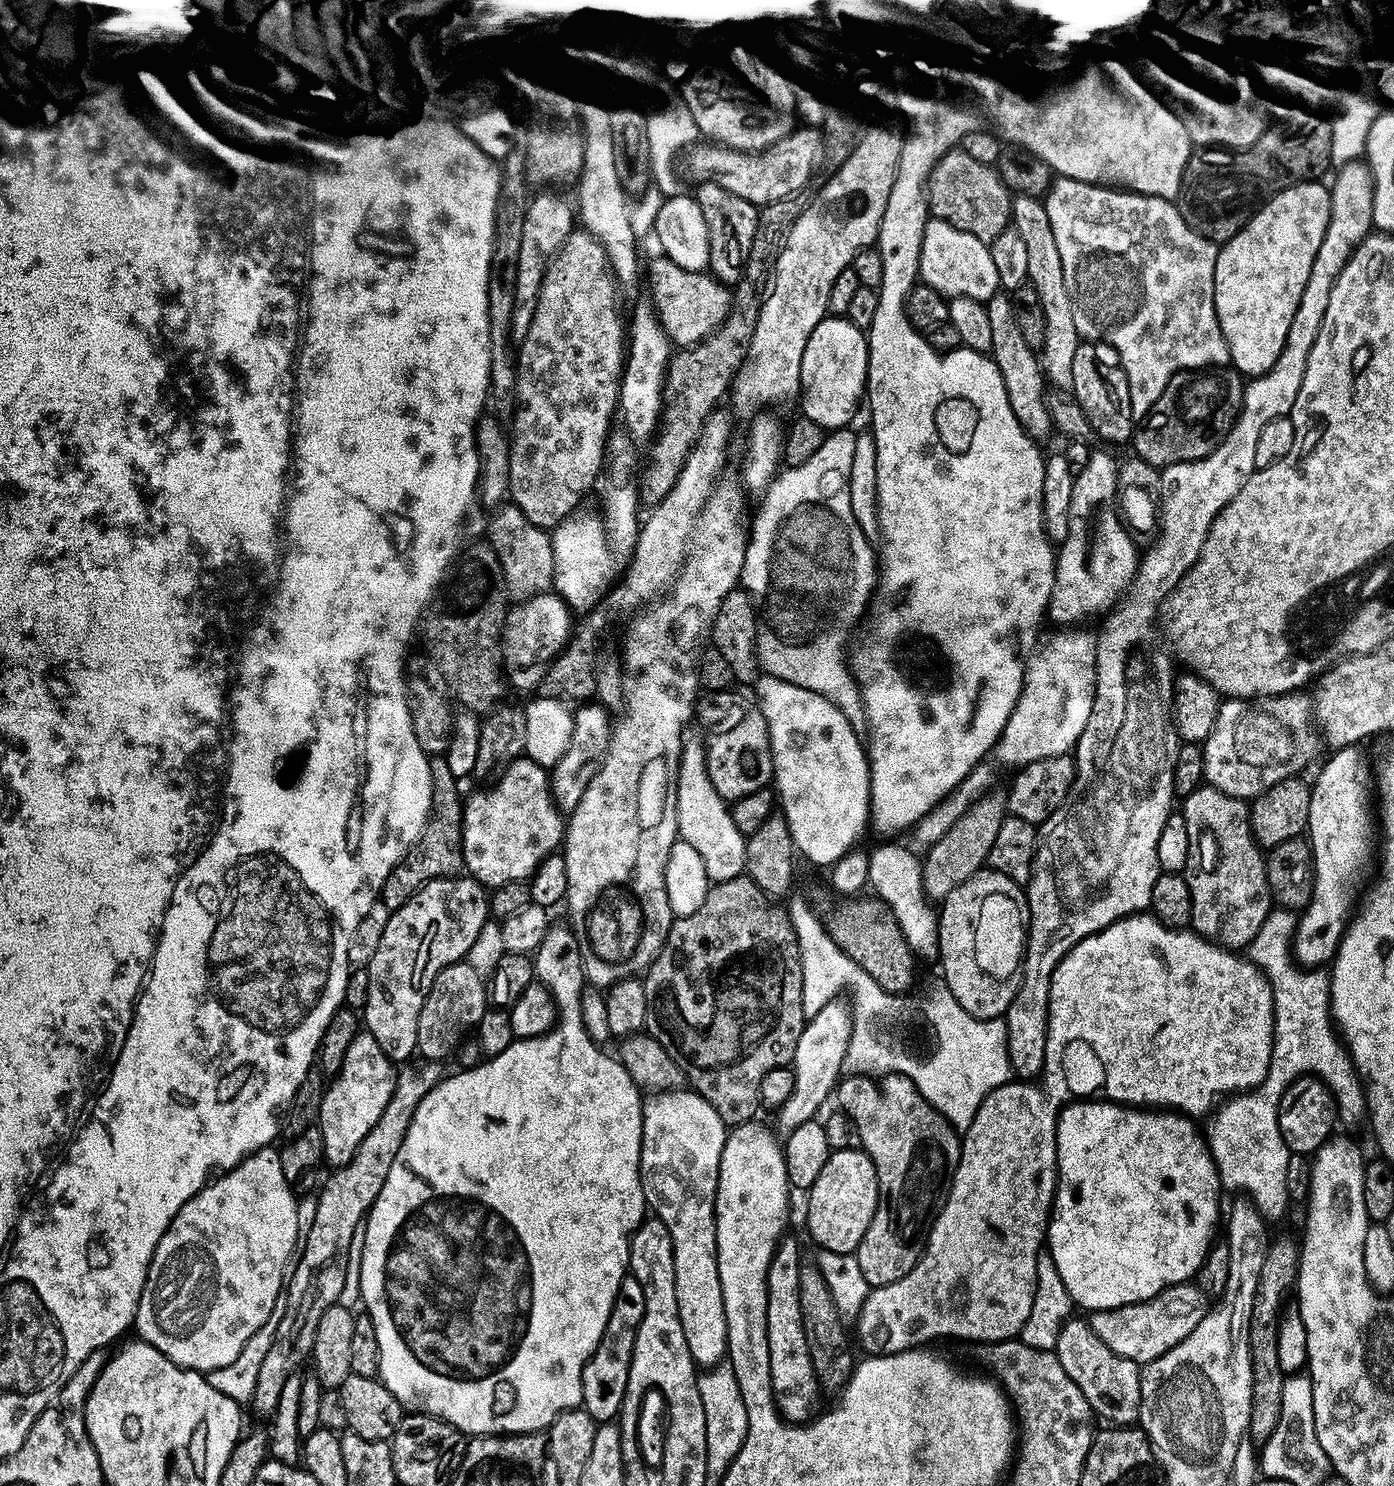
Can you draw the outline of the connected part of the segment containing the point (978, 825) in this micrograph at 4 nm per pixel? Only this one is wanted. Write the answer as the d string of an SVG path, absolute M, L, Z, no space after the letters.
M989 793L976 801L947 832L946 837L927 851L922 862L923 884L931 901L947 900L958 886L964 885L970 878L983 871L998 840L998 833L1007 818L1005 795Z

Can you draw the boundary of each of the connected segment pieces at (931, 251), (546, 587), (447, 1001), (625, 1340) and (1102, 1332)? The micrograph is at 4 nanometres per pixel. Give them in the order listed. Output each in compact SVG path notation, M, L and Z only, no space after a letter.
M935 218L929 221L924 232L920 275L923 283L938 290L948 300L966 298L987 304L1002 288L989 245Z
M504 506L495 513L490 522L490 543L502 562L502 570L513 592L524 598L533 598L553 591L556 563L552 537L545 529L530 522L528 515L520 508Z
M468 962L452 964L442 970L426 998L426 1006L422 1006L422 1018L418 1018L419 1055L428 1062L444 1062L447 1056L455 1057L465 1043L464 1035L471 1028L472 1031L479 1029L489 1009L490 992L485 977L480 976Z
M629 1274L618 1290L614 1310L610 1310L606 1334L602 1334L602 1342L582 1374L582 1408L590 1414L590 1418L596 1421L597 1425L613 1423L623 1410L623 1399L626 1398L631 1363L634 1360L635 1342L638 1341L638 1330L642 1327L645 1313L646 1299L642 1285Z
M1189 1282L1168 1288L1162 1295L1141 1304L1091 1313L1090 1327L1106 1346L1110 1346L1110 1350L1114 1350L1114 1354L1143 1366L1170 1354L1174 1346L1186 1342L1186 1338L1202 1326L1209 1311L1210 1297L1195 1283Z

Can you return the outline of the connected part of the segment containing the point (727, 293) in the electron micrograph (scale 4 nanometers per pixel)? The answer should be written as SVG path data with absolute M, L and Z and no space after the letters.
M659 259L648 268L648 280L652 283L650 303L671 343L677 349L693 348L724 325L732 313L733 293L729 285L710 274L687 272L670 259Z

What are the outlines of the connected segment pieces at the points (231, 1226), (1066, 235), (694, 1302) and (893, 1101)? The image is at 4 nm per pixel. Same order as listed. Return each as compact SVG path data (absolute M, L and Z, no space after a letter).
M269 1146L263 1148L261 1152L248 1156L241 1161L238 1167L225 1171L221 1176L224 1176L221 1180L213 1179L208 1187L202 1189L190 1202L186 1202L186 1206L182 1206L182 1210L166 1230L152 1259L152 1265L148 1271L148 1281L144 1287L142 1302L138 1306L134 1325L135 1331L140 1331L139 1339L143 1343L154 1346L154 1350L158 1350L163 1356L170 1358L170 1362L174 1362L180 1368L189 1368L192 1372L201 1374L216 1372L220 1368L230 1366L230 1362L235 1362L238 1354L242 1354L242 1350L246 1350L246 1342L250 1342L250 1338L254 1338L254 1334L258 1334L258 1330L262 1330L262 1326L273 1323L278 1312L278 1305L286 1292L286 1277L289 1275L290 1265L298 1252L296 1243L298 1242L300 1200L298 1196L295 1196L297 1193L293 1186L286 1180L286 1174L283 1173L282 1168L282 1158L275 1147Z
M1063 178L1055 181L1057 184L1048 192L1048 198L1043 201L1046 213L1049 214L1051 229L1054 230L1055 241L1062 256L1062 267L1065 270L1066 287L1070 294L1071 305L1074 308L1074 321L1078 334L1085 341L1099 342L1101 345L1113 348L1120 357L1118 363L1124 369L1130 382L1130 406L1137 422L1147 420L1154 402L1162 398L1166 386L1180 372L1207 370L1213 366L1228 366L1232 363L1232 349L1222 334L1220 319L1216 313L1216 267L1220 257L1220 248L1202 238L1182 218L1179 207L1171 200L1159 200L1153 196L1137 196L1134 192L1117 190L1111 186L1086 184L1077 180Z
M694 1090L655 1093L645 1099L640 1180L643 1182L647 1207L654 1210L653 1215L664 1223L672 1238L680 1318L691 1355L702 1368L717 1367L721 1363L719 1361L725 1359L728 1350L728 1323L717 1266L716 1200L722 1151L729 1135L721 1115Z
M855 1074L841 1079L839 1096L839 1107L847 1116L854 1118L854 1126L858 1126L858 1134L862 1134L862 1151L874 1162L880 1187L880 1201L874 1222L870 1222L870 1230L866 1230L866 1238L862 1238L862 1246L856 1251L855 1257L870 1288L885 1288L894 1282L902 1282L902 1278L910 1276L918 1266L928 1244L928 1235L944 1209L944 1196L932 1196L932 1192L928 1192L928 1196L920 1196L920 1099L924 1096L916 1089L914 1082L905 1076L877 1078Z

